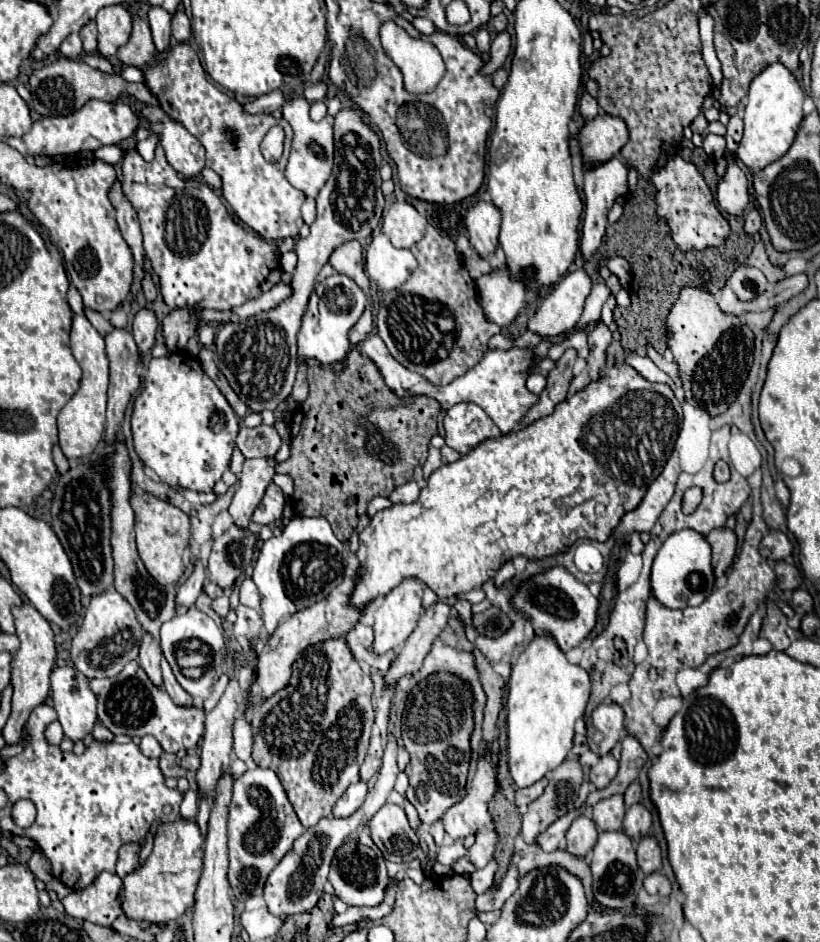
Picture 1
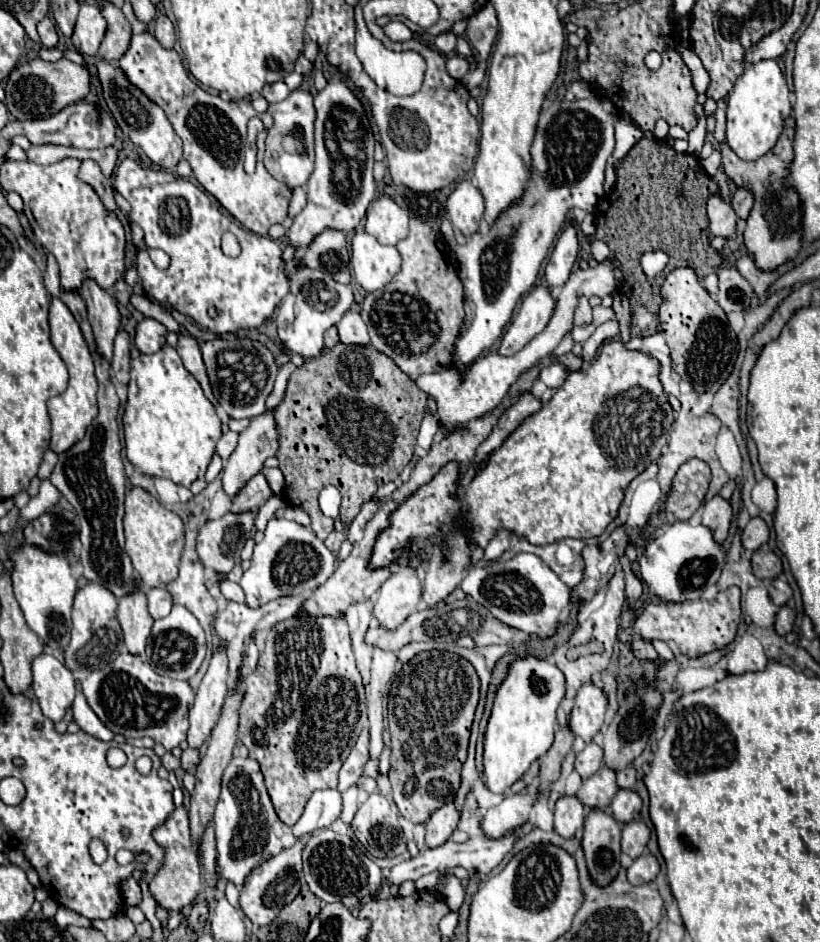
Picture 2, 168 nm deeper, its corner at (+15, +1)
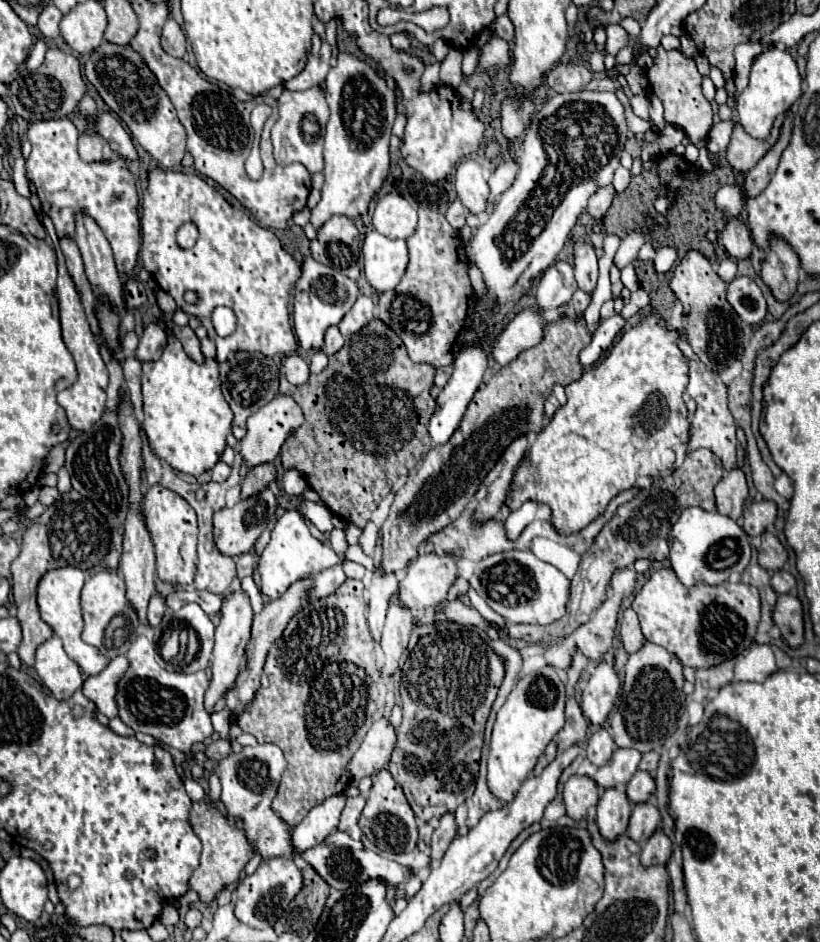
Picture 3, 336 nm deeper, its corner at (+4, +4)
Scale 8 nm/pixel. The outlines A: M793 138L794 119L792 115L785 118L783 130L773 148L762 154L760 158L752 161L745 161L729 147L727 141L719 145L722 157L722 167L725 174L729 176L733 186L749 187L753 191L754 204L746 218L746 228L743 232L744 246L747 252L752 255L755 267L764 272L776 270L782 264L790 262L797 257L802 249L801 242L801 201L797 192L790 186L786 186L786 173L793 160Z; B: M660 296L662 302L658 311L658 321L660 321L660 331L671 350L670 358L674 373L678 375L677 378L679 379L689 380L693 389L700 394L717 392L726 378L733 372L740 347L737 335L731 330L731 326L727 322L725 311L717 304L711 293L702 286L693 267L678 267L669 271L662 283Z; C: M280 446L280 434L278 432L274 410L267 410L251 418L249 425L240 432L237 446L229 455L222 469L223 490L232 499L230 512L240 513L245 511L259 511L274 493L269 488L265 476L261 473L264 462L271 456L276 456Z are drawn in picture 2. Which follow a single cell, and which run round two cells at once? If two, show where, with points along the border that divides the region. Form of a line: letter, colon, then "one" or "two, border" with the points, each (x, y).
A: one
B: one
C: two, border (259, 471), (236, 492), (232, 499)

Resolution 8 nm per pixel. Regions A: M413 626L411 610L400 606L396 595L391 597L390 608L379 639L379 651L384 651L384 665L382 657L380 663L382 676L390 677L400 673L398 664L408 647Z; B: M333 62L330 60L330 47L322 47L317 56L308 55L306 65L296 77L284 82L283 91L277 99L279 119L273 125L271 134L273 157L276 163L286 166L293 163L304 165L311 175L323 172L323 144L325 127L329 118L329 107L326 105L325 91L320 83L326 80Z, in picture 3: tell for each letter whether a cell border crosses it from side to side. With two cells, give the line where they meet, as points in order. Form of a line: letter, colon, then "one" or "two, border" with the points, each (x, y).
A: one
B: two, border (318, 86), (314, 85), (304, 90), (283, 89)

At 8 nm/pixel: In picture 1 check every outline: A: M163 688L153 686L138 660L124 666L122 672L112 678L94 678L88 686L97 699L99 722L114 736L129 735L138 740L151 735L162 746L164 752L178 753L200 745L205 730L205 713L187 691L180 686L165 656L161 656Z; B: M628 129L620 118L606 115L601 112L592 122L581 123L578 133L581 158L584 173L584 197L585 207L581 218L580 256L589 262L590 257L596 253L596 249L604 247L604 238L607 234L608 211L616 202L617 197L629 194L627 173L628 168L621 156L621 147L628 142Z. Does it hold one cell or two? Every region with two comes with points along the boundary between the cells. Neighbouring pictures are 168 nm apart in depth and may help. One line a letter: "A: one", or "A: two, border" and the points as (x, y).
A: two, border (162, 689), (177, 705), (193, 706), (197, 704)
B: two, border (618, 154), (616, 153), (599, 163), (583, 166)

